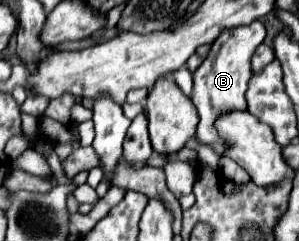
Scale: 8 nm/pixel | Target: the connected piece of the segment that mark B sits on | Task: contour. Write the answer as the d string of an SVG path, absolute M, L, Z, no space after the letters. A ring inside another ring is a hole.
M252 21L250 25L240 25L236 29L228 29L212 43L208 57L194 71L194 91L192 91L190 99L200 115L196 141L202 145L210 145L218 153L218 157L224 155L226 143L218 137L214 123L220 115L224 115L228 111L236 111L236 109L244 111L248 107L244 93L246 93L248 81L252 77L250 59L252 59L252 53L256 51L256 47L264 41L264 37L266 37L266 29L260 21Z

